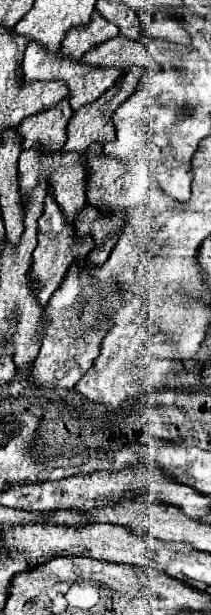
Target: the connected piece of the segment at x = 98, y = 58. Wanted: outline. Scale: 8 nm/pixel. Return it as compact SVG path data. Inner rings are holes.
M122 35L108 39L92 49L88 49L82 57L88 65L98 65L98 67L128 67L128 65L144 65L150 67L152 59L148 51L142 47L140 41L130 41Z

